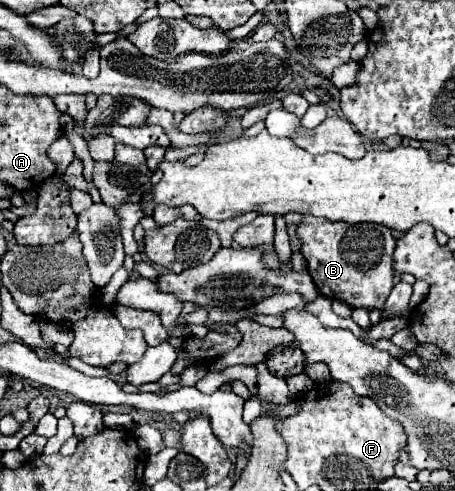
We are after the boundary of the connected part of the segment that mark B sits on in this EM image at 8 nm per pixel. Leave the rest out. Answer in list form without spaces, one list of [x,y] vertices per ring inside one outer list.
[[[304,215],[296,235],[308,273],[320,295],[344,301],[352,309],[364,307],[368,311],[384,311],[384,303],[394,285],[392,253],[396,249],[396,241],[388,227],[372,223],[332,223],[328,219]]]

